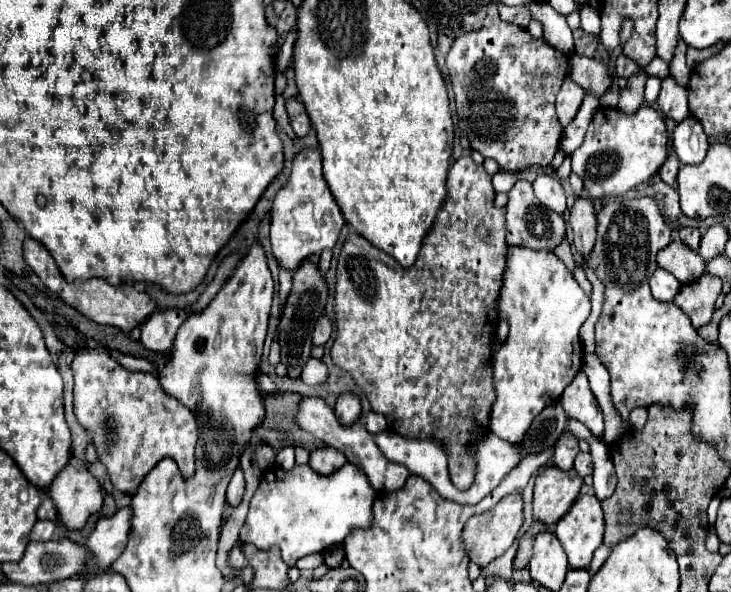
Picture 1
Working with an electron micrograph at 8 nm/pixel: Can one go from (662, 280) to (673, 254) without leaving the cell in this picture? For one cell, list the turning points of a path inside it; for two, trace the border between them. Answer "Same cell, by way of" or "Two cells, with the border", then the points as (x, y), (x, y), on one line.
Two cells, with the border (659, 266), (662, 269), (665, 269), (666, 271), (672, 273), (672, 275), (674, 275), (674, 277), (676, 277), (676, 279), (680, 281), (681, 285)

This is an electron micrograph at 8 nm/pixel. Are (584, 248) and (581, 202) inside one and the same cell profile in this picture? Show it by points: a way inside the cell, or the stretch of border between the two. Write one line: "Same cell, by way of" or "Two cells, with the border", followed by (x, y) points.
Same cell, by way of (585, 247)

